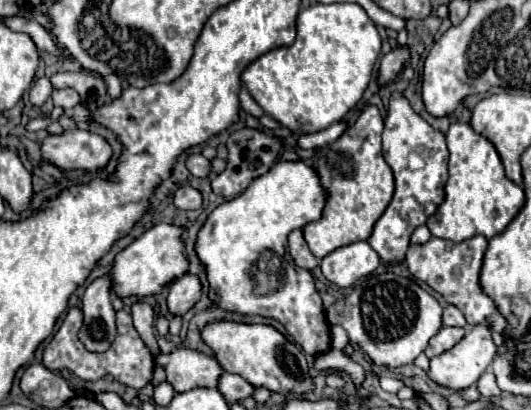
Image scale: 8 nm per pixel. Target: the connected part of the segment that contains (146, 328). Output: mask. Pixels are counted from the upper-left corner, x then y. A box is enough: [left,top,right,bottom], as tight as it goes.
[132,302,160,358]

